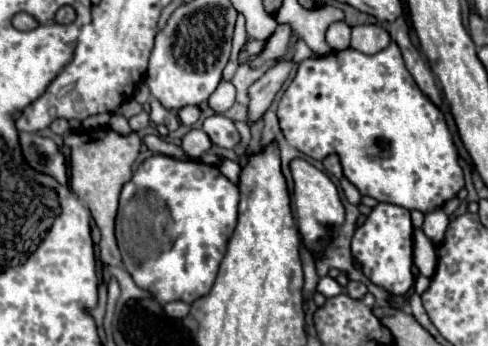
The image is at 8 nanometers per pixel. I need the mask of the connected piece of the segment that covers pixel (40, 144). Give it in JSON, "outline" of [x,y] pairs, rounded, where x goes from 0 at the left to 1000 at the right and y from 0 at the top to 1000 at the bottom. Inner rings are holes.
{"outline":[[[41,382],[41,416],[45,416],[49,462],[70,491],[86,503],[102,503],[123,532],[139,526],[135,462],[102,399],[86,399],[82,387],[70,387],[70,382]]]}

